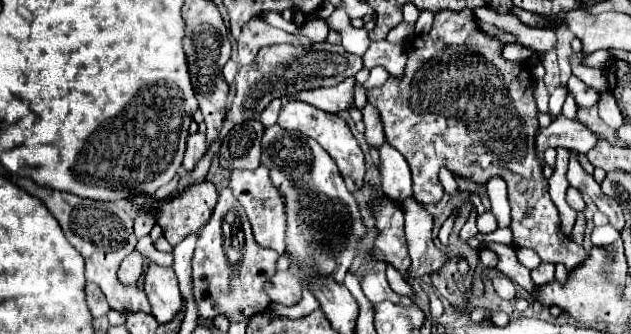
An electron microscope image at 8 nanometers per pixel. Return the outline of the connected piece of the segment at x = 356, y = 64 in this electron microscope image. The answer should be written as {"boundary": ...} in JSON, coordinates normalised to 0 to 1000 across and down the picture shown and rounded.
{"boundary":[[[518,126],[509,132],[496,132],[490,144],[480,138],[464,138],[464,132],[436,132],[436,138],[420,138],[410,150],[407,174],[391,192],[382,198],[372,246],[376,246],[376,287],[369,299],[366,329],[360,335],[360,353],[353,365],[353,389],[347,401],[347,413],[334,431],[331,455],[315,479],[315,491],[309,497],[309,509],[296,527],[290,527],[284,539],[281,569],[290,569],[293,557],[306,551],[306,545],[319,545],[325,539],[325,515],[334,497],[334,473],[344,455],[353,407],[379,365],[407,353],[417,323],[433,299],[433,293],[448,293],[455,281],[474,275],[474,269],[493,269],[493,263],[512,263],[512,257],[531,257],[537,251],[544,234],[550,228],[563,228],[569,210],[575,204],[575,174],[566,162],[553,162],[550,150],[544,150],[544,138],[528,138]]]}

